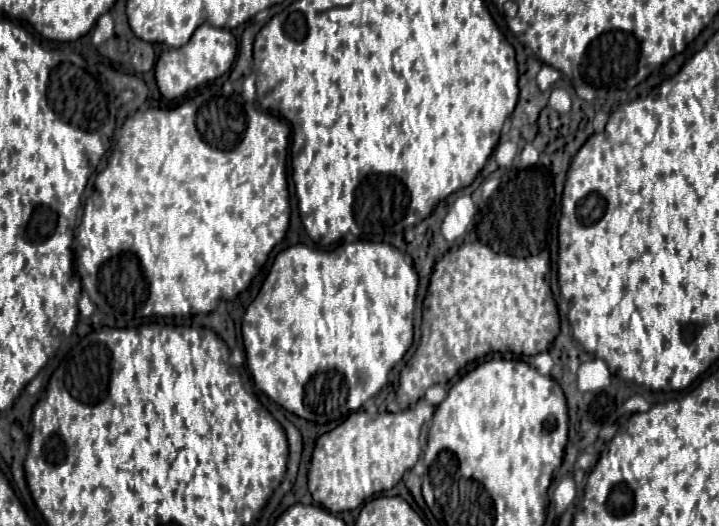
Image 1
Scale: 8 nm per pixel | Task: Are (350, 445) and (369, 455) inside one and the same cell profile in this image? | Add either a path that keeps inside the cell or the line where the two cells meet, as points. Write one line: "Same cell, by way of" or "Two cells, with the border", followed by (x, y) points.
Same cell, by way of (352, 464)

